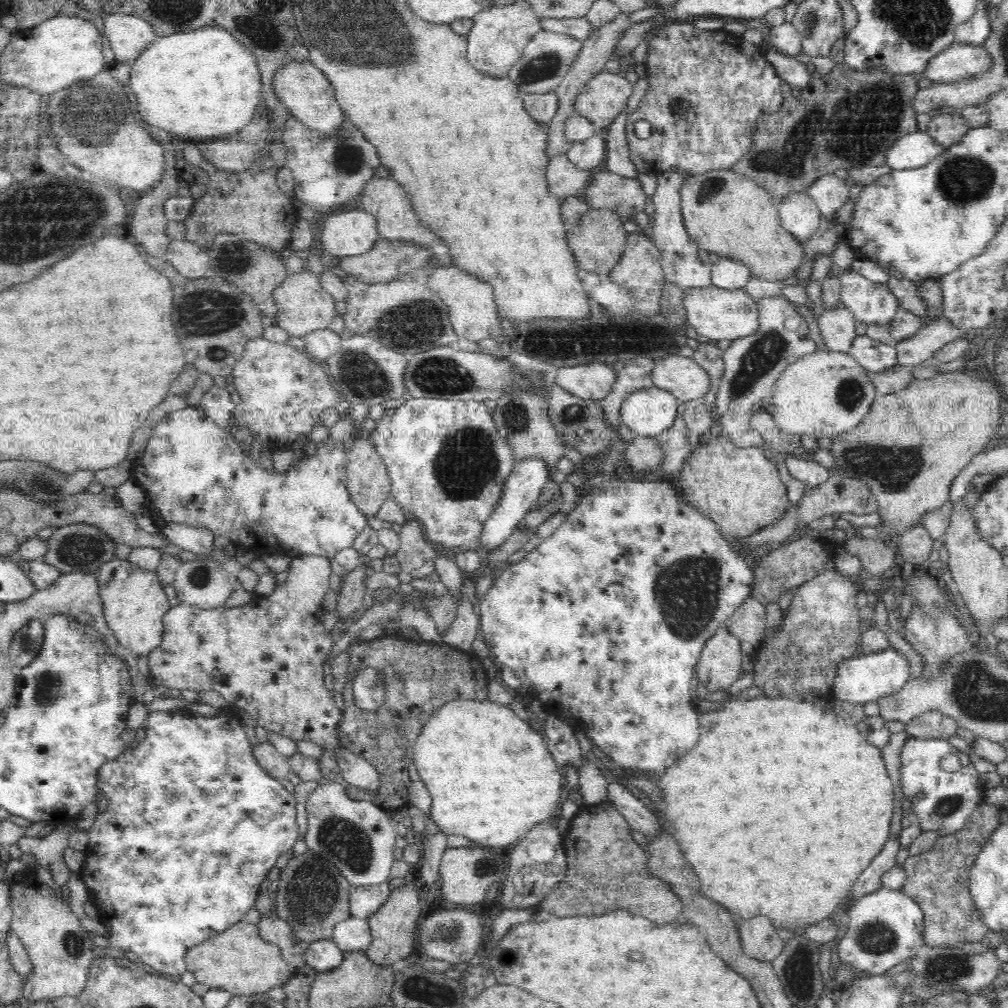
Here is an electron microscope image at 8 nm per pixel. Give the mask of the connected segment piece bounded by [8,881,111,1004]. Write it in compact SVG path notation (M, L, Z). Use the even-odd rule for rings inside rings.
M12 881L8 885L12 907L10 929L22 942L33 967L33 974L24 980L21 994L31 1004L45 999L49 1003L64 995L80 994L89 980L93 961L111 952L96 947L68 903L45 884L37 883L26 888L23 881Z

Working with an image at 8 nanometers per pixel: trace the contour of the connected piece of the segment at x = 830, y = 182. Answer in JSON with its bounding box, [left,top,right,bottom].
[808,175,850,222]

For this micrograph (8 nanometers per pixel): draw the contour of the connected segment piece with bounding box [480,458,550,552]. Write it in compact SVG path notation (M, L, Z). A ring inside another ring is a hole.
M528 458L524 461L516 461L512 476L504 484L504 494L498 502L495 511L488 517L488 522L484 524L484 530L480 534L481 550L486 552L500 548L506 540L509 540L512 532L516 530L523 518L535 508L538 499L547 497L545 484L550 480L550 471L542 459Z

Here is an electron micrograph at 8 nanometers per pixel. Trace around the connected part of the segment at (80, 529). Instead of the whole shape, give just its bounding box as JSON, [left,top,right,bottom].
[44,523,116,574]

